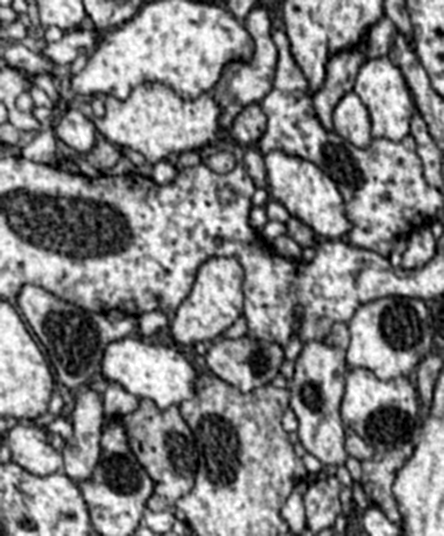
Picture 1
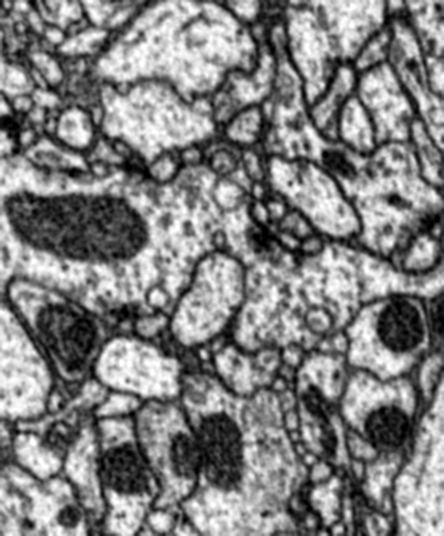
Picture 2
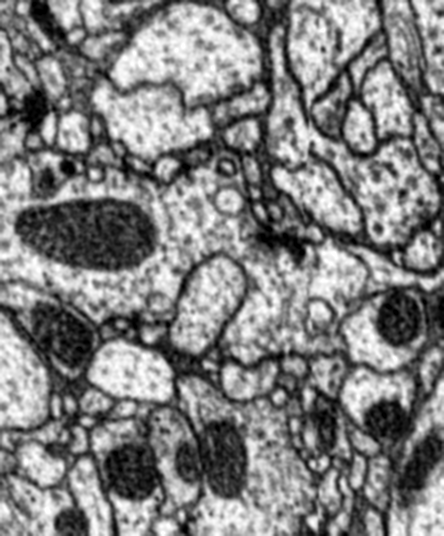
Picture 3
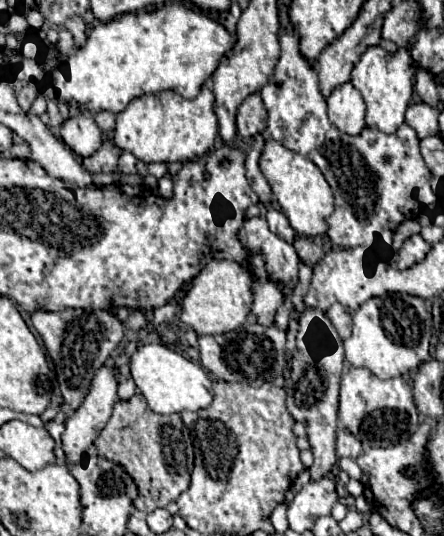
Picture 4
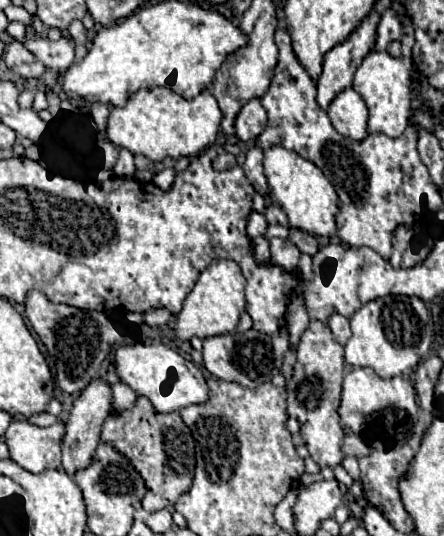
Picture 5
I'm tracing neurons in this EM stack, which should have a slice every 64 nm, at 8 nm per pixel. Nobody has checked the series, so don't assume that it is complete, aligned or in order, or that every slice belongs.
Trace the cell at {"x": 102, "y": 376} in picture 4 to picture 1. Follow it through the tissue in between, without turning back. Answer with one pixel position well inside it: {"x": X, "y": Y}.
{"x": 81, "y": 454}

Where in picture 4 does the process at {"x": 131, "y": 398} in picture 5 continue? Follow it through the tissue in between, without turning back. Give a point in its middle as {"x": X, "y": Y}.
{"x": 127, "y": 389}

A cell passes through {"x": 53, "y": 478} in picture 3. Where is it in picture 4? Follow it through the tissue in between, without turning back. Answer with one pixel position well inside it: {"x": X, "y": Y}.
{"x": 33, "y": 448}

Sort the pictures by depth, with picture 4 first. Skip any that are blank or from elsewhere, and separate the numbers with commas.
4, 5, 1, 2, 3

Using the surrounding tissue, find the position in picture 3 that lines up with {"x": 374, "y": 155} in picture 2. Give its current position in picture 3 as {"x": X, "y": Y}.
{"x": 374, "y": 149}

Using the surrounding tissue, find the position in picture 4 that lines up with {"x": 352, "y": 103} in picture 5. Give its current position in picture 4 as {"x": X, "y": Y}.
{"x": 352, "y": 103}

